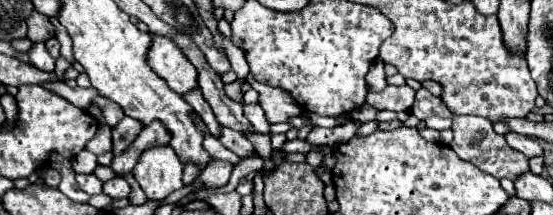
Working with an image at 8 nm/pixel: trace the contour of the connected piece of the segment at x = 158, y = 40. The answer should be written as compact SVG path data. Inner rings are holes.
M152 33L152 45L146 53L146 63L158 77L162 77L168 83L172 91L180 95L196 87L196 67L188 61L188 57L184 57L182 49L174 43L174 39L166 35Z

